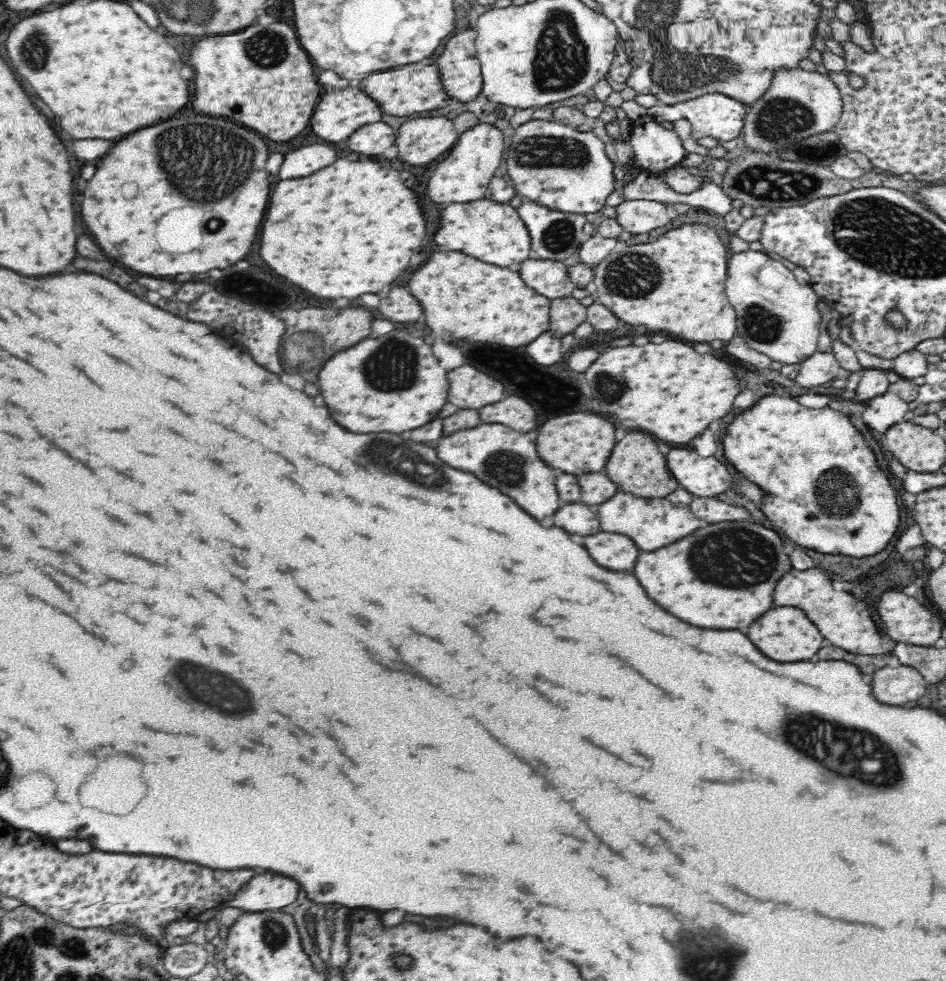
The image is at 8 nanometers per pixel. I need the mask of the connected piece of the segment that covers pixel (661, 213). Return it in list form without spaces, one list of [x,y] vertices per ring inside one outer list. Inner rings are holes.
[[[627,200],[616,207],[616,220],[623,230],[634,234],[646,234],[674,220],[678,212],[671,205],[655,200]]]

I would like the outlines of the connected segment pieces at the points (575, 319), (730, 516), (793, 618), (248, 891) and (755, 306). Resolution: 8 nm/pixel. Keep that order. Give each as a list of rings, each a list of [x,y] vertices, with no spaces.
[[[571,296],[555,298],[550,302],[549,319],[549,329],[560,339],[587,321],[587,306]]]
[[[692,498],[690,504],[692,512],[696,514],[696,518],[706,520],[708,524],[718,524],[718,522],[736,522],[736,520],[746,520],[748,510],[742,506],[732,506],[722,500],[714,500],[714,498]]]
[[[790,606],[772,608],[766,614],[762,614],[762,618],[758,618],[756,622],[750,624],[748,638],[754,642],[754,646],[758,650],[762,650],[764,656],[768,656],[776,662],[808,660],[810,656],[814,656],[824,646],[824,638],[818,632],[818,628],[804,616],[802,610],[790,608]]]
[[[264,872],[254,876],[227,902],[228,906],[246,912],[279,910],[296,900],[300,884],[288,876]]]
[[[751,249],[733,253],[728,259],[726,294],[738,314],[738,336],[742,336],[756,350],[784,364],[800,363],[816,352],[822,318],[817,307],[820,298],[809,284],[804,286],[798,282],[795,274],[782,261],[772,259],[768,253]]]

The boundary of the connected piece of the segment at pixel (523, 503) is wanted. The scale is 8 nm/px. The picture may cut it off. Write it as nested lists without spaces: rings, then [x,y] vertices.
[[[480,424],[476,428],[458,430],[446,438],[440,438],[436,452],[438,452],[438,458],[444,460],[448,466],[464,470],[464,472],[472,472],[484,484],[494,486],[502,494],[510,496],[530,516],[542,520],[546,516],[552,516],[560,508],[558,504],[560,498],[554,488],[556,472],[540,460],[534,438],[536,438],[536,432],[522,434],[500,424]]]

